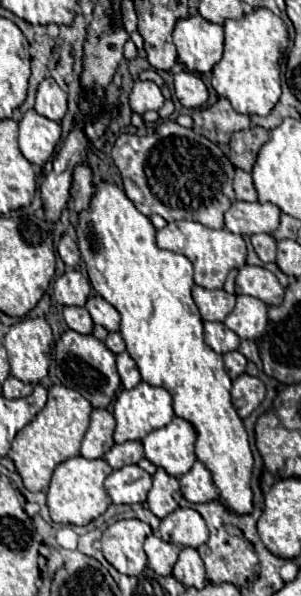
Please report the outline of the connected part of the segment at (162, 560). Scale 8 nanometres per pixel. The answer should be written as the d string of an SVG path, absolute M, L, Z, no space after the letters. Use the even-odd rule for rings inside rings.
M156 535L146 537L144 551L148 555L148 567L154 569L156 575L170 575L172 567L176 565L180 547L174 543L166 543Z

